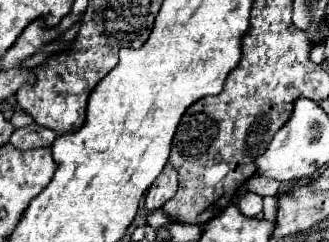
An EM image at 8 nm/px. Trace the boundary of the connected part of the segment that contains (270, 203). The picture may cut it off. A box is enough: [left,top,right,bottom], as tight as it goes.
[263,196,277,222]

